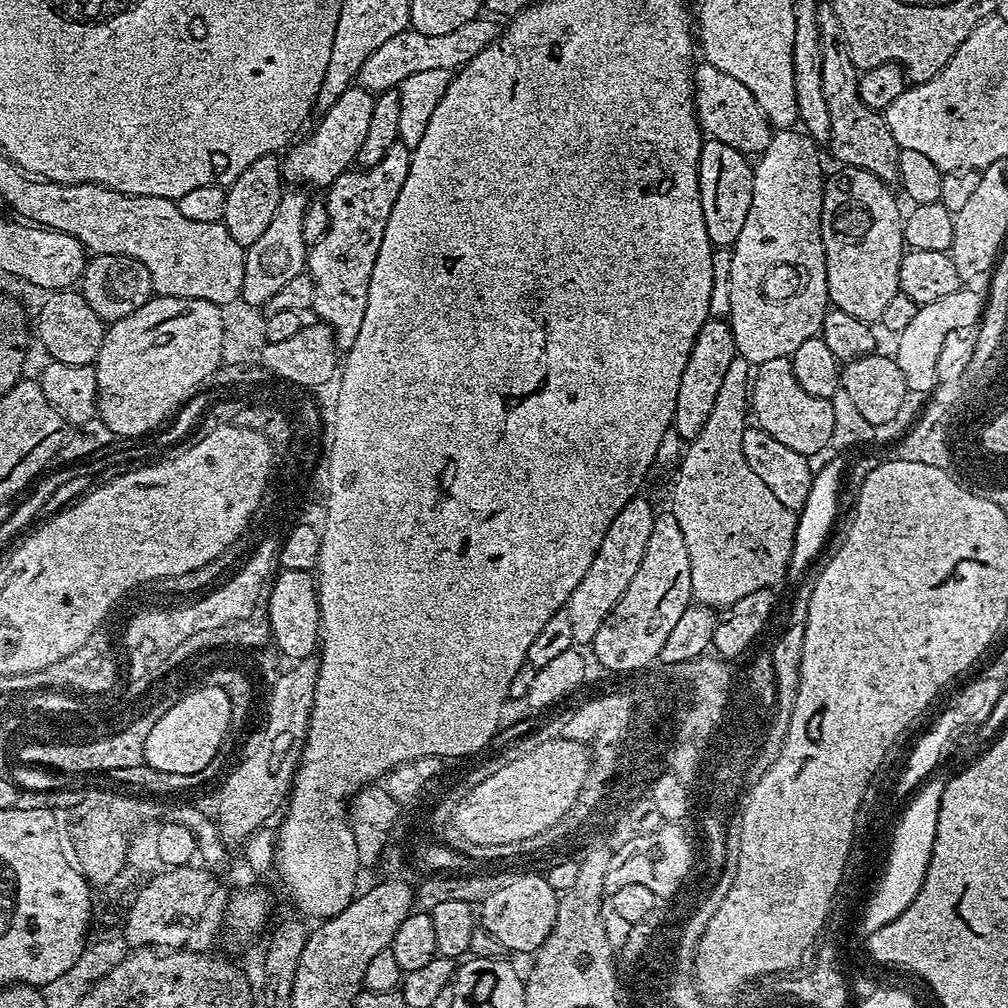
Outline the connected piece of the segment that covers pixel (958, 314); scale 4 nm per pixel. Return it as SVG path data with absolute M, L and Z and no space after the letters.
M962 286L954 290L954 294L938 298L938 302L920 305L918 314L914 314L914 319L907 324L906 330L895 337L894 359L898 370L902 370L902 378L906 378L909 393L931 393L940 378L940 355L949 333L963 327L975 328L980 323L985 297L981 293L979 296L972 288L975 287Z

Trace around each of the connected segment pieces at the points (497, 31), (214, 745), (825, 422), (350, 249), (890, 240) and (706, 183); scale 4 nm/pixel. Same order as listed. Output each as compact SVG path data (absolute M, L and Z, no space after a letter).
M477 18L458 26L458 30L450 30L450 34L422 34L415 30L409 30L402 34L394 34L394 38L387 40L383 46L378 46L366 62L362 62L362 70L358 77L359 87L367 92L379 94L399 88L400 83L410 74L418 74L422 70L446 70L455 73L465 68L470 58L482 54L486 46L490 46L502 35L502 28L495 24L497 21Z
M205 683L205 688L185 691L176 705L154 723L146 734L143 763L166 774L194 775L211 765L220 752L220 743L232 724L234 711L226 690L218 685Z
M770 358L770 362L755 365L751 377L750 412L755 423L770 437L782 442L790 450L809 458L815 458L820 451L831 445L834 434L834 406L831 400L814 398L806 394L794 378L789 358Z
M397 142L386 150L382 162L369 168L343 172L326 190L328 205L328 229L317 244L307 249L306 275L313 282L313 304L311 311L316 312L315 319L329 324L336 339L337 349L346 350L354 346L358 330L362 326L362 317L366 314L366 302L370 298L370 274L374 274L374 262L378 262L378 250L382 247L382 234L386 234L386 222L390 222L390 210L398 194L402 194L402 182L406 182L410 150Z
M851 166L837 169L825 179L820 219L828 298L832 308L841 308L846 314L875 325L890 298L900 291L898 266L902 266L906 251L904 216L895 194L888 189L891 187L870 174L870 170Z
M705 139L698 158L698 186L702 202L702 218L706 222L706 234L716 248L731 248L742 234L746 214L750 214L750 202L754 198L753 161L745 153L726 146L726 142Z

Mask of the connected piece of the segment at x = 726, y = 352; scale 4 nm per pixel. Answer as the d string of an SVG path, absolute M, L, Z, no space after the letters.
M721 319L709 320L699 331L694 346L687 358L686 369L682 370L682 379L678 382L678 398L674 406L671 428L680 435L681 441L689 442L698 438L706 418L714 407L721 387L724 372L728 369L736 353L731 325Z

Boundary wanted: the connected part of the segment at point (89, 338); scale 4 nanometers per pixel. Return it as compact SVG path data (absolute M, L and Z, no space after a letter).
M78 290L50 292L43 297L44 305L40 308L36 320L34 316L34 336L40 339L40 344L49 353L51 359L66 362L70 366L95 365L98 350L104 341L106 331L105 321L90 310L90 302Z

